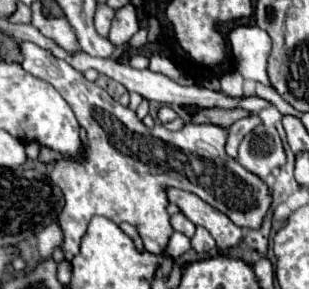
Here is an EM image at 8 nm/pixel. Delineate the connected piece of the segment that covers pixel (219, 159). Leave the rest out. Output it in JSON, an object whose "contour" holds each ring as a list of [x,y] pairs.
{"contour":[[[20,41],[20,51],[24,57],[22,67],[48,81],[68,101],[80,127],[88,133],[84,159],[60,159],[50,173],[50,179],[62,189],[66,199],[62,219],[58,221],[64,229],[62,251],[66,261],[72,261],[78,255],[80,239],[94,215],[104,215],[114,223],[126,221],[134,225],[144,241],[144,249],[162,255],[174,233],[168,215],[170,201],[166,195],[166,189],[170,187],[198,195],[240,227],[260,227],[272,201],[270,191],[262,179],[250,175],[236,159],[226,155],[226,129],[196,123],[188,123],[180,131],[168,131],[160,123],[146,127],[130,107],[122,107],[96,83],[86,81],[70,63],[54,57],[52,51],[30,41]]]}

